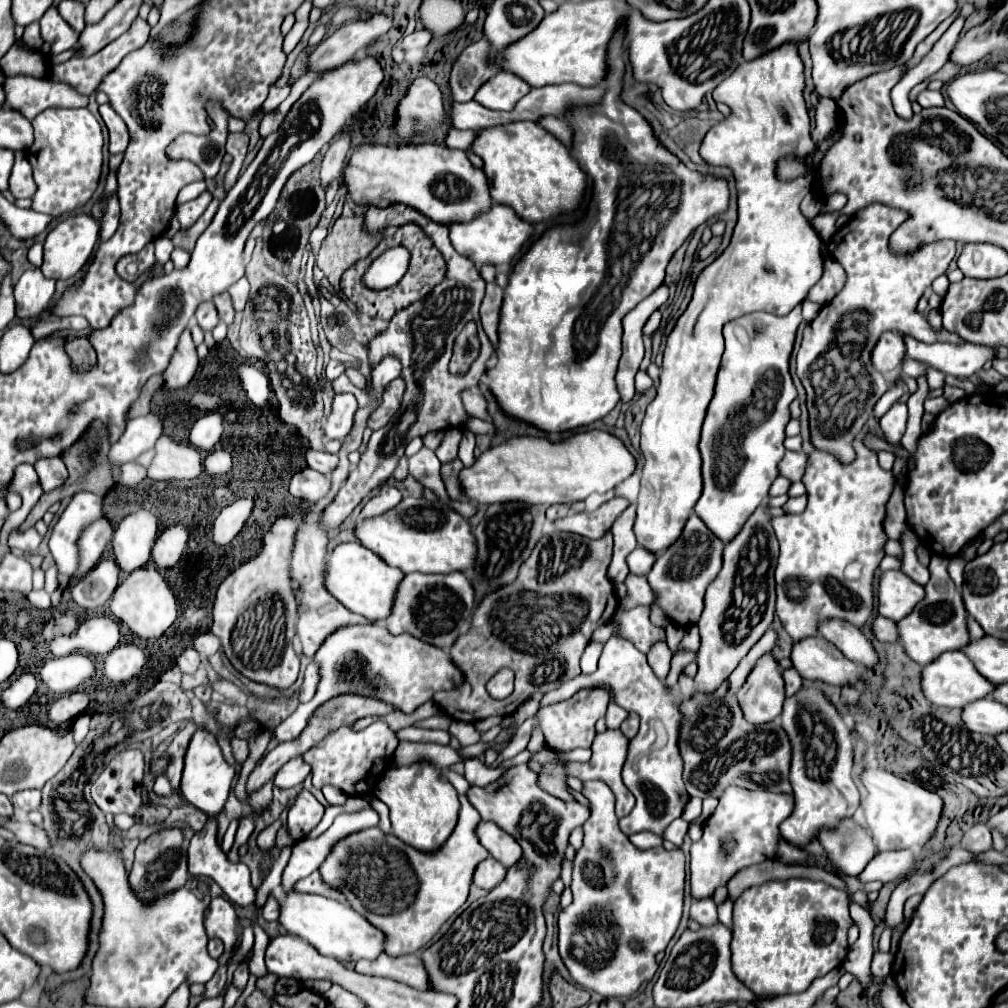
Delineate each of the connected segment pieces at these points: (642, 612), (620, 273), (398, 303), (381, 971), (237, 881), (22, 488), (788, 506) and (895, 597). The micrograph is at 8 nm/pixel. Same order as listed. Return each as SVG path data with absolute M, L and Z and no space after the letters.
M636 606L632 610L618 610L614 620L620 620L620 634L634 642L640 652L646 652L646 636L664 636L664 628L650 622L650 606Z
M618 32L610 44L610 54L608 54L608 64L610 64L610 74L606 78L608 90L602 98L602 104L592 106L592 108L576 108L570 112L570 120L572 120L572 128L574 128L574 148L572 148L572 156L578 160L578 164L582 166L582 170L592 176L594 180L594 188L592 188L592 202L598 214L586 214L586 218L580 224L574 226L552 226L538 242L532 244L532 248L522 256L522 260L514 266L508 286L504 290L504 304L502 304L502 314L500 314L500 344L498 344L498 364L494 370L488 370L488 378L490 382L490 390L494 392L494 396L500 402L500 408L510 414L516 416L524 422L530 422L546 432L564 432L564 430L572 430L578 426L586 426L592 424L598 418L604 418L620 400L616 384L614 384L614 372L620 360L620 336L622 336L622 316L626 316L626 312L630 312L638 302L642 302L644 298L648 298L664 280L664 270L666 264L670 262L672 254L686 242L686 238L704 222L708 222L710 218L722 216L728 210L730 204L730 190L728 190L728 180L724 176L714 176L714 174L702 174L696 170L688 170L676 156L672 156L654 136L652 136L652 128L650 124L646 124L646 120L632 108L624 106L618 100L620 94L620 86L622 86L622 72L624 72L624 62L620 58L622 54L622 32Z
M404 224L400 226L392 236L384 236L380 240L380 244L370 252L370 256L378 256L382 250L388 250L388 248L394 248L394 246L404 246L406 250L410 250L410 268L408 272L402 276L402 280L392 286L392 288L386 288L382 292L370 292L362 286L360 278L362 278L362 272L368 268L368 260L362 258L358 260L352 268L348 268L340 280L340 292L358 308L358 312L370 316L370 318L382 318L382 320L390 320L398 310L402 308L408 308L410 304L422 300L438 282L442 282L442 272L446 270L446 264L444 264L444 258L442 254L438 252L438 248L434 248L434 242L422 232L422 228L418 228L416 224Z
M418 952L410 954L410 956L400 956L400 958L382 954L376 960L358 960L354 970L360 974L368 974L368 976L392 978L402 984L410 984L412 988L424 990L424 992L428 992L432 988L430 976L428 976L422 956Z
M210 818L206 822L206 826L192 836L194 840L190 840L190 846L188 846L188 872L194 876L194 874L208 874L212 876L212 880L216 882L224 882L224 892L226 896L238 904L238 906L252 906L256 902L256 888L252 886L252 880L250 880L250 870L246 864L238 862L230 862L226 858L226 854L220 850L220 844L216 842L216 822L214 818Z
M20 464L14 472L14 484L10 484L10 490L20 492L22 496L22 506L20 512L14 512L10 517L17 517L17 523L22 523L27 518L32 506L38 502L38 498L42 496L42 486L38 480L38 474L34 470L32 464Z
M807 495L793 497L784 504L784 512L786 512L786 514L800 514L805 510L806 505Z
M888 570L880 576L878 612L894 622L906 618L918 602L924 600L924 586L910 580L900 570Z

